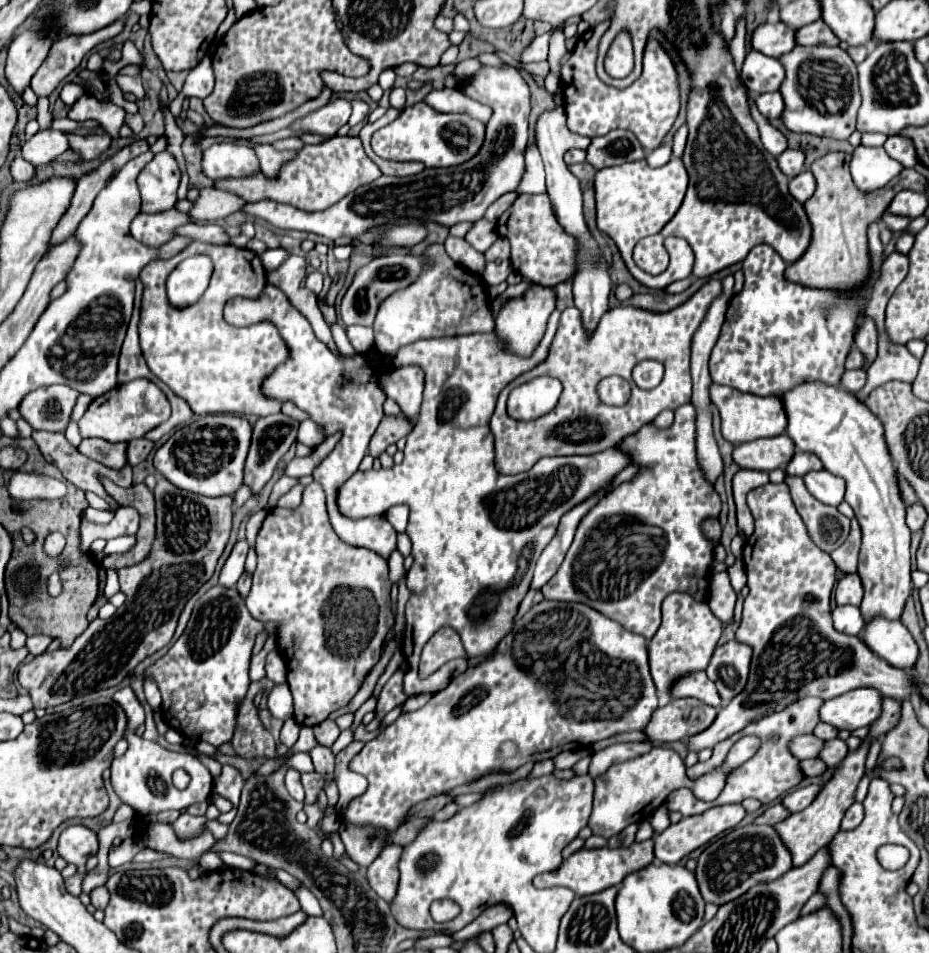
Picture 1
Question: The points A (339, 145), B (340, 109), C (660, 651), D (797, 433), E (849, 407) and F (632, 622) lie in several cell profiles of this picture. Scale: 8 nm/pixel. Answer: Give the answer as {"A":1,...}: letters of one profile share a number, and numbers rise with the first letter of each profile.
{"A":1,"B":2,"C":3,"D":4,"E":4,"F":5}

